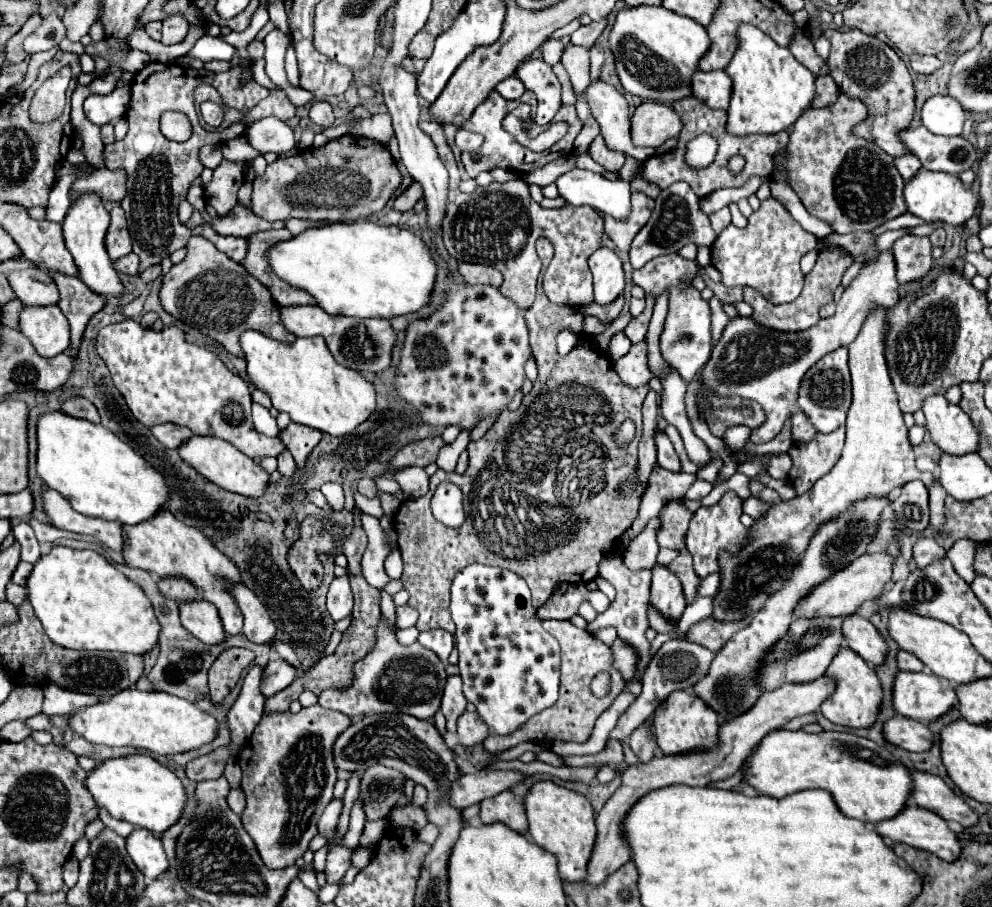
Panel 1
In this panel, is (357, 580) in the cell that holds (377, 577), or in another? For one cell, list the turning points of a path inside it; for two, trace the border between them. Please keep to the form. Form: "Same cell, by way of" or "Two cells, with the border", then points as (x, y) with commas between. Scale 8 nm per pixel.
Two cells, with the border (358, 511), (361, 525), (368, 538), (368, 547), (361, 561), (362, 572), (368, 584), (382, 592)

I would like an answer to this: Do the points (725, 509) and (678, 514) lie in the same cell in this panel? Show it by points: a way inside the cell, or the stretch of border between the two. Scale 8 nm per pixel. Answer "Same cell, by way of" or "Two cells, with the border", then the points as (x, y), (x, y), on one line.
Two cells, with the border (685, 549), (685, 537), (687, 536), (688, 526), (693, 514)

